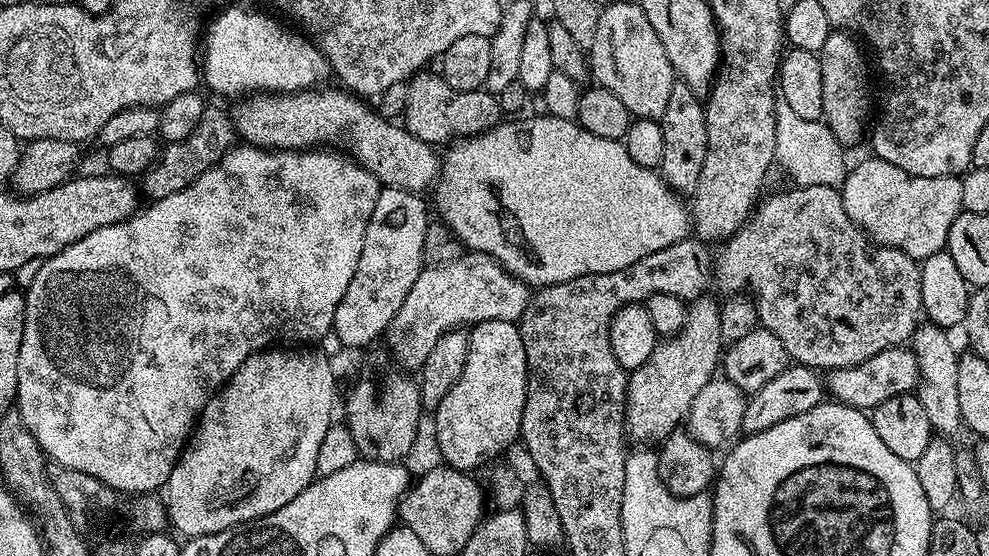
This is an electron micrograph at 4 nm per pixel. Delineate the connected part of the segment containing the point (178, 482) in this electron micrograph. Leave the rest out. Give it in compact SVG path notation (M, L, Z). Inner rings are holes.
M273 346L262 352L253 352L252 355L246 358L246 362L242 362L242 366L238 366L238 370L228 379L228 383L225 384L224 387L221 388L211 400L209 400L206 407L200 411L200 419L194 431L191 435L189 435L188 443L184 445L184 451L181 452L179 460L177 460L176 464L172 467L172 473L170 474L170 478L168 479L168 483L166 485L166 493L168 492L168 494L166 495L165 493L164 501L168 510L169 523L171 524L171 527L174 526L177 529L174 530L179 535L184 534L185 536L183 537L186 538L205 536L206 534L220 533L222 530L233 528L236 525L252 523L253 520L257 520L258 517L264 517L266 514L274 513L275 510L280 510L282 506L286 506L286 503L290 502L291 499L298 498L298 494L302 494L302 490L306 490L306 486L312 483L313 480L317 479L318 473L316 471L316 463L318 462L318 445L322 443L322 437L326 435L326 430L334 422L332 407L334 407L335 404L337 407L338 404L338 396L336 400L336 376L332 373L332 364L333 361L329 359L329 357L325 356L323 352L312 346Z

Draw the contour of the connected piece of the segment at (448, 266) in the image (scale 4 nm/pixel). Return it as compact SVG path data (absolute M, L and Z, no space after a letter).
M465 251L454 262L429 264L421 268L406 302L390 322L386 341L404 370L419 370L434 350L438 338L453 330L464 330L487 320L519 321L530 299L529 285L512 276L484 252Z

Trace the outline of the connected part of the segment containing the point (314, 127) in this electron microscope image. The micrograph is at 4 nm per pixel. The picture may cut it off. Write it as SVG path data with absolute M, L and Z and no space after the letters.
M321 86L319 88L308 88L305 92L282 92L279 94L252 94L247 98L239 101L236 112L234 111L234 123L239 139L246 144L253 144L255 148L271 148L277 152L303 152L305 150L343 150L347 155L351 156L356 163L361 164L370 174L374 174L374 178L379 184L385 188L401 188L407 192L415 192L424 194L435 185L437 176L440 175L441 157L438 155L437 149L431 144L422 142L422 138L414 138L414 134L410 134L407 128L399 123L391 124L388 120L383 120L378 113L372 108L367 108L365 101L361 97L345 90L343 87L328 88L329 86Z

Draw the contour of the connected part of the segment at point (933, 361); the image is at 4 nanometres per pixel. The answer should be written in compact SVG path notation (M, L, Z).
M924 322L913 332L910 341L912 353L916 355L920 383L918 395L922 407L926 409L926 418L930 418L933 433L944 438L953 438L964 428L962 410L958 410L958 362L960 356L952 345L952 340L947 331L931 322Z

